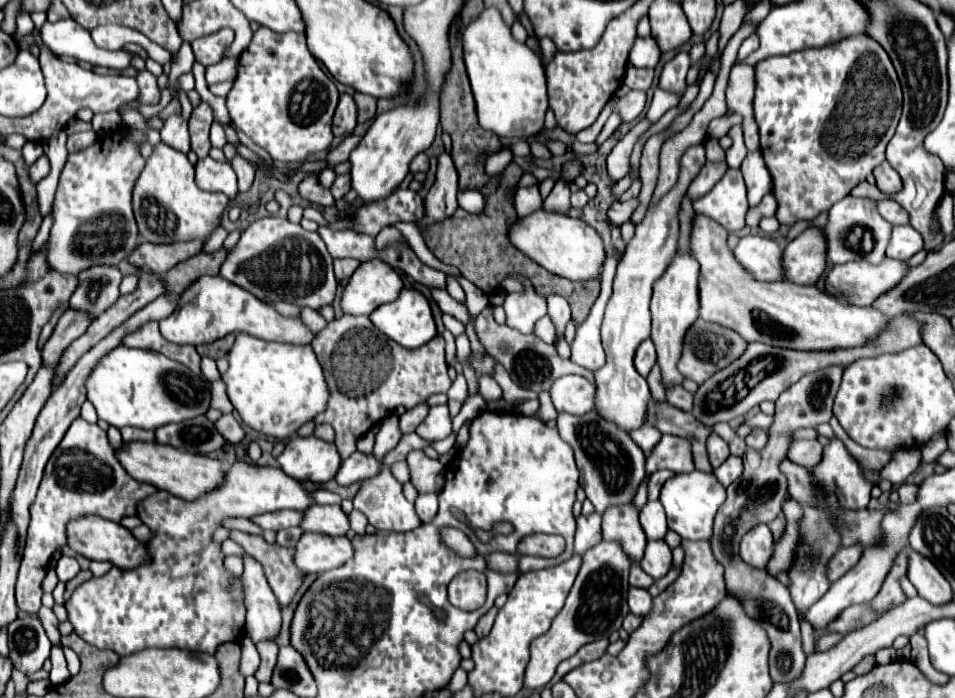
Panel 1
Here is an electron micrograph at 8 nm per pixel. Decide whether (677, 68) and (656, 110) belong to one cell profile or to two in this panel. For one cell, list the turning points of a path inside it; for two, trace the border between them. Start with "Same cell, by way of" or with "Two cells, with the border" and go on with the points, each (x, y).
Two cells, with the border (659, 86), (661, 88), (664, 88), (665, 90), (678, 93), (678, 95), (682, 95)

